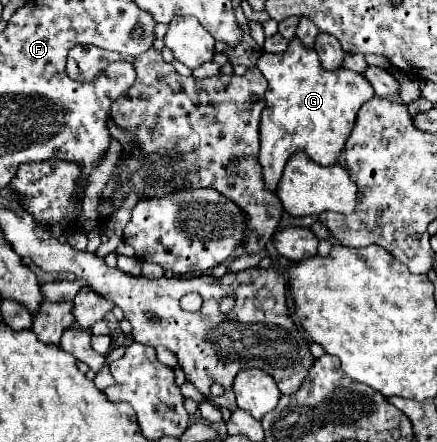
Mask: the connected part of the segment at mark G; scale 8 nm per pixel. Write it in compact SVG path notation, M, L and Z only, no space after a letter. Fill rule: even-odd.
M292 39L284 53L264 53L258 59L258 69L268 81L266 107L260 119L260 165L270 191L282 177L284 165L298 149L312 155L316 163L334 165L342 151L358 109L374 97L374 89L360 73L348 69L326 71L314 49Z

